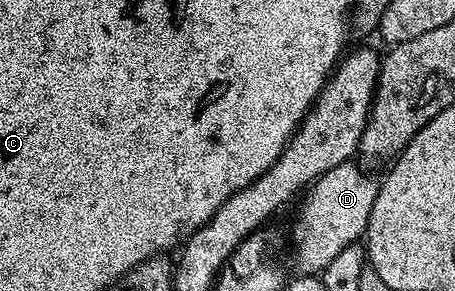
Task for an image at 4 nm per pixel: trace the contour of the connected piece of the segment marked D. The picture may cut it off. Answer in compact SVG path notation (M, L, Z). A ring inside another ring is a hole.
M352 160L331 167L304 190L293 221L293 261L301 275L317 275L349 245L356 245L364 238L371 215L371 207L377 198L378 182L361 173Z

